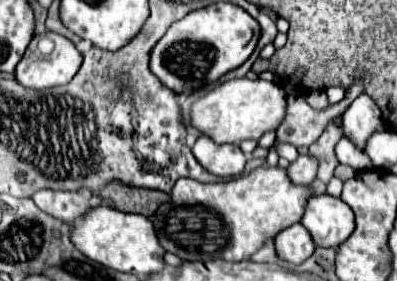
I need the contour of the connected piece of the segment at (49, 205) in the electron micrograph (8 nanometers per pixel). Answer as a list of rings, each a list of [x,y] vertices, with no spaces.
[[[88,189],[84,193],[68,193],[68,191],[36,191],[30,199],[48,215],[64,221],[64,223],[74,223],[78,221],[86,209],[90,207],[90,197]]]

